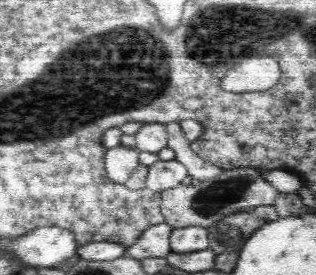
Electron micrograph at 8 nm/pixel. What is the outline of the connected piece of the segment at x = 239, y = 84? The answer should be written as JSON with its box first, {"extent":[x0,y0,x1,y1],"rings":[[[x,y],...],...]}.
{"extent":[221,58,281,93],"rings":[[[250,58],[240,66],[231,65],[221,80],[222,90],[247,93],[268,90],[281,77],[281,68],[274,58]]]}

